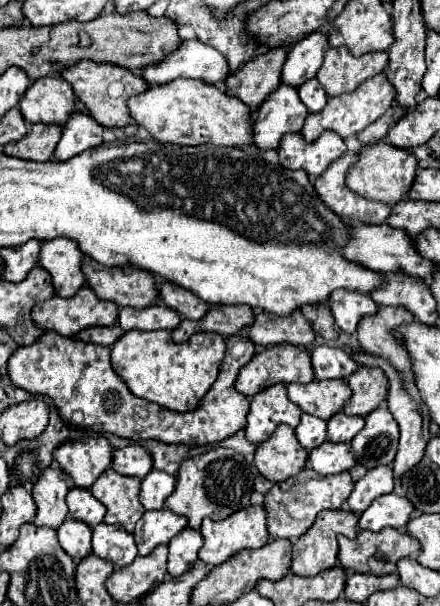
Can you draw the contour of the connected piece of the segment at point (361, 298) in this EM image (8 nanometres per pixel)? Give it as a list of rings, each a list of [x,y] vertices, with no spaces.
[[[335,292],[329,298],[331,302],[331,312],[335,316],[337,326],[345,334],[353,334],[357,330],[357,324],[365,316],[373,316],[379,308],[367,294],[359,292]]]

